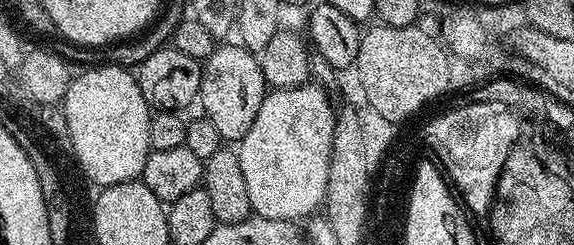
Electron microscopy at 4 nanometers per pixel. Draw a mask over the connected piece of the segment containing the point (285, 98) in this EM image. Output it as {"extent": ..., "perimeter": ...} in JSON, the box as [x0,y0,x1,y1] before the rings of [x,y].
{"extent":[236,82,336,222],"perimeter":[[[314,82],[267,91],[252,130],[236,148],[253,215],[302,222],[323,207],[336,119],[326,92]]]}

